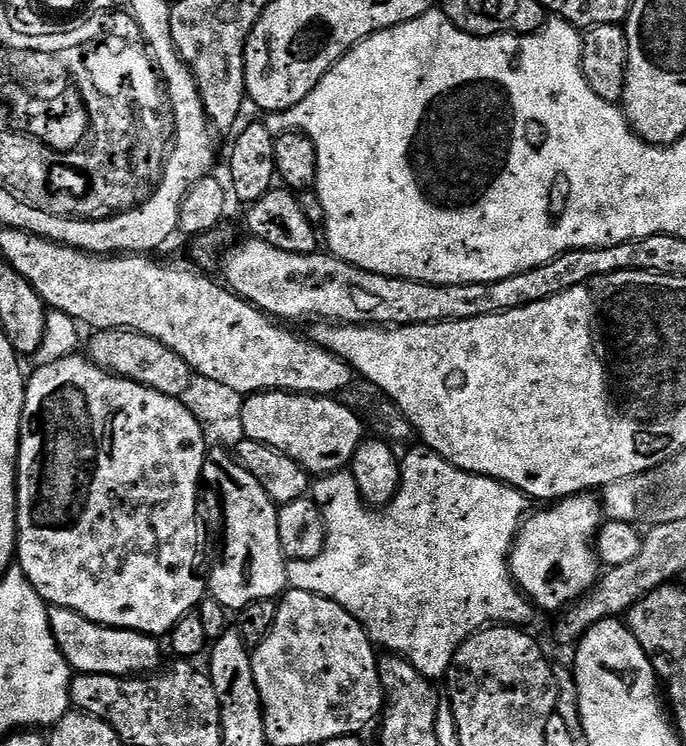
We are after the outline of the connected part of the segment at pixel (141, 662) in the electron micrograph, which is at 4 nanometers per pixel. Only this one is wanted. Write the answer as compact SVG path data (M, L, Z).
M48 609L50 630L54 634L61 654L72 667L73 673L89 676L127 676L148 674L159 669L160 648L155 639L142 632L131 632L125 628L107 628L104 624L90 622L74 610Z

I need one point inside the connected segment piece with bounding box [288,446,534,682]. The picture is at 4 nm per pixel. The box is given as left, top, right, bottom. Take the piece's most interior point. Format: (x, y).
(421, 574)

